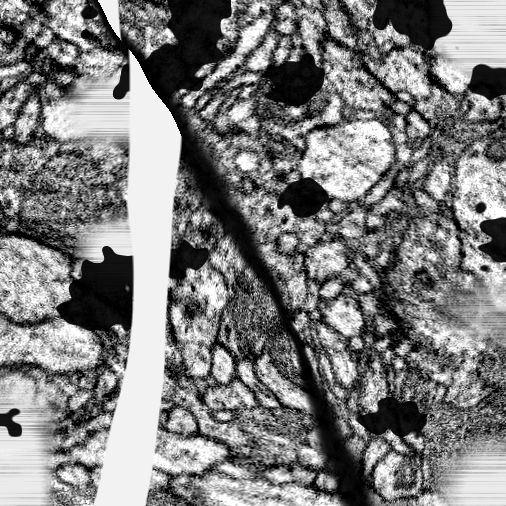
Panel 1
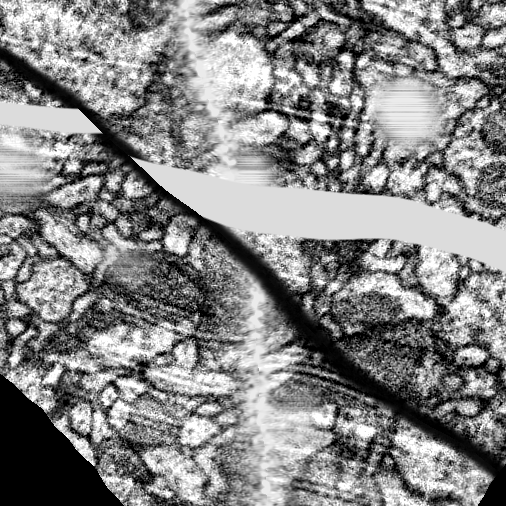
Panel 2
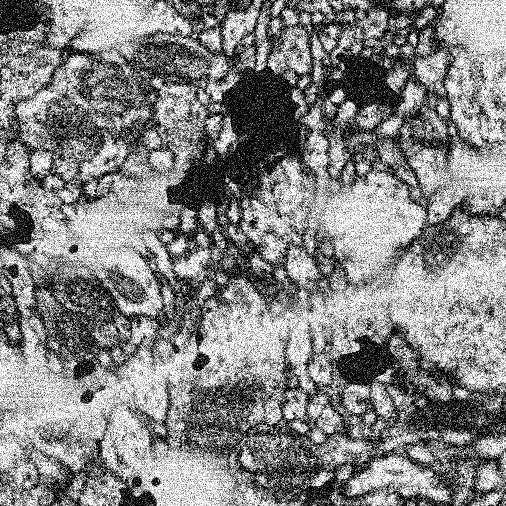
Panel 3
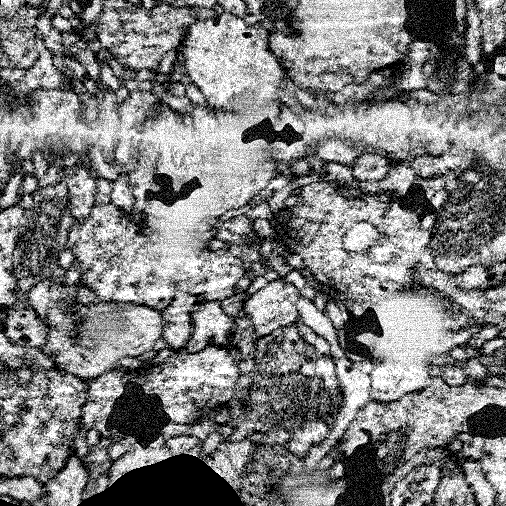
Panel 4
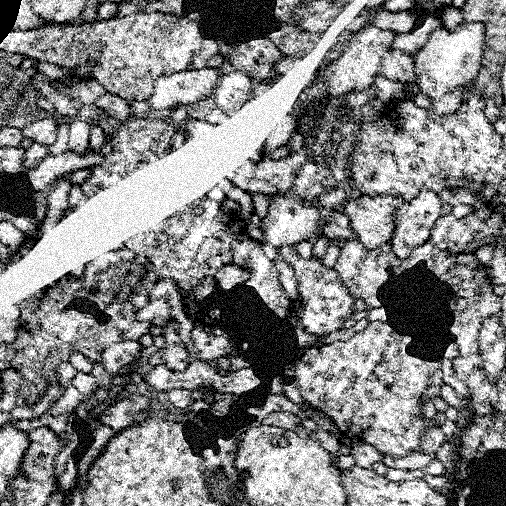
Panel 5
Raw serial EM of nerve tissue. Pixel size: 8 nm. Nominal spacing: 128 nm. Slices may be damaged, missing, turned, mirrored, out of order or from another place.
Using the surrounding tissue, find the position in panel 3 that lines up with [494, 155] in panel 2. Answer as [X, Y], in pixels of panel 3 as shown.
[104, 124]

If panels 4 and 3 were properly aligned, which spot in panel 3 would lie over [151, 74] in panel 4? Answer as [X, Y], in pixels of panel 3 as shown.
[341, 139]

